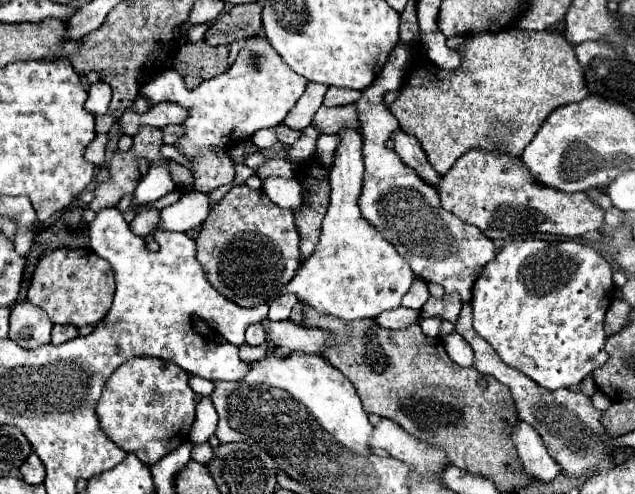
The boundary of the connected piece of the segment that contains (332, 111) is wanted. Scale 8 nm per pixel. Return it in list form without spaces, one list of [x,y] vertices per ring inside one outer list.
[[[346,105],[346,107],[320,107],[312,119],[312,125],[322,133],[336,133],[344,127],[352,127],[352,129],[360,129],[360,123],[356,119],[356,111],[354,105]]]

